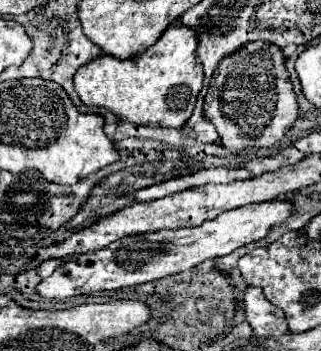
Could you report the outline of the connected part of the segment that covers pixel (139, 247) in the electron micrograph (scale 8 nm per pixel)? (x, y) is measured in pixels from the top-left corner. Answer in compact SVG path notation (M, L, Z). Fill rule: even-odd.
M268 200L264 204L252 204L252 206L228 210L218 218L208 220L200 226L128 236L128 238L122 238L122 242L112 242L112 246L104 250L80 254L76 260L68 260L60 268L56 268L52 276L44 278L38 284L38 294L44 298L64 300L78 294L118 290L126 286L160 280L164 276L190 270L208 258L226 256L240 246L266 238L270 228L286 222L294 214L294 210L296 208L290 200Z

